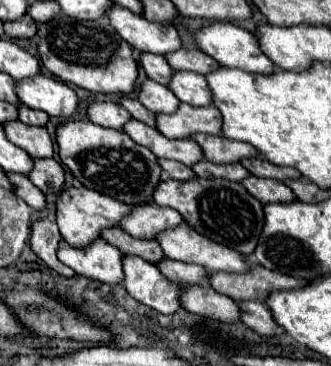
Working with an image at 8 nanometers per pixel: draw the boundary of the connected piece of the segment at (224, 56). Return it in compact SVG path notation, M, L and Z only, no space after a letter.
M215 21L203 27L195 35L195 43L201 51L211 55L225 67L243 69L257 75L275 73L275 63L267 55L263 55L255 35L233 23Z

